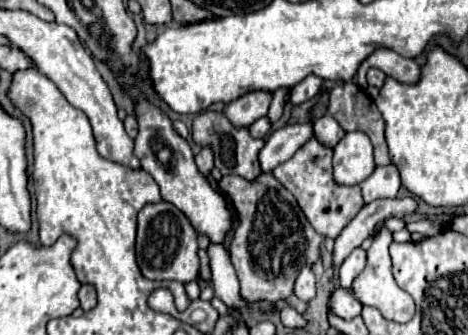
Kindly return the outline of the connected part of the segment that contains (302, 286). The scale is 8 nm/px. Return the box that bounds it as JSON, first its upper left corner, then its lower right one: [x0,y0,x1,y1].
[295,267,315,301]

